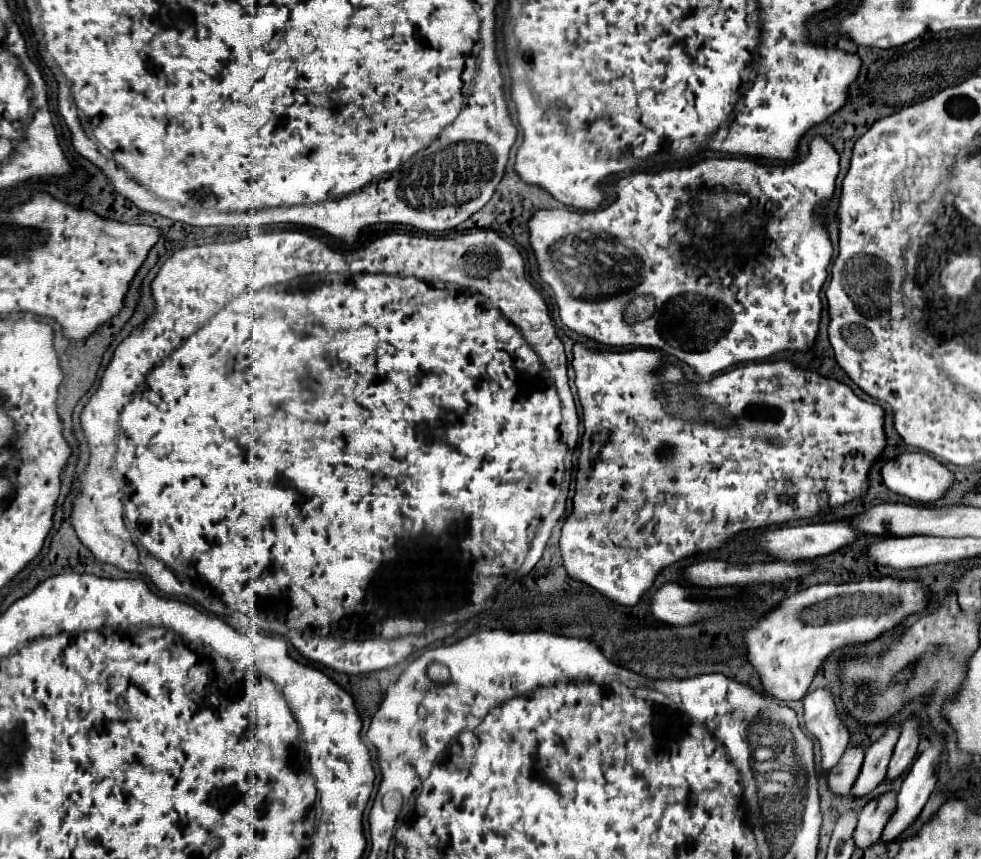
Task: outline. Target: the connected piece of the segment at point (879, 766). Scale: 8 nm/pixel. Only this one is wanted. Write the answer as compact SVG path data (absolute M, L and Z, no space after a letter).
M893 728L893 730L887 730L881 738L877 738L867 748L861 774L859 774L857 782L851 788L851 796L853 798L867 796L867 792L875 790L885 780L889 758L893 754L893 746L897 744L897 738L899 738L899 730Z

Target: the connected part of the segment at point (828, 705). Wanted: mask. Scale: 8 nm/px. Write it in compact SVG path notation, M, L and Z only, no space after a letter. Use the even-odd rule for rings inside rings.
M819 688L803 698L805 728L821 744L823 768L829 772L843 756L849 744L849 728L845 718L837 712L835 696Z

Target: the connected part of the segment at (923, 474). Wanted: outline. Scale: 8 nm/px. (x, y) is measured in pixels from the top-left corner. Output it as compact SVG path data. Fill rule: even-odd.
M905 452L895 460L887 460L883 464L881 474L883 474L885 486L891 492L907 496L907 498L911 498L915 502L927 502L927 504L943 498L949 492L949 488L953 486L953 482L955 482L953 472L945 464L941 464L937 458L933 458L933 456L925 454L925 452Z

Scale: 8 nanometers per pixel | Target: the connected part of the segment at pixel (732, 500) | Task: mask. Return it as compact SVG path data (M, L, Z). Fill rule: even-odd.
M577 342L575 344L575 348L573 348L573 368L575 368L575 374L577 374L577 380L575 380L575 384L577 384L577 394L581 394L581 398L579 398L579 402L581 402L581 406L583 406L583 424L585 424L585 434L583 434L583 446L581 446L581 458L579 458L579 478L577 478L577 490L575 490L575 498L573 498L573 510L571 510L571 514L567 516L567 520L565 520L565 524L563 524L563 534L561 534L561 540L559 540L559 546L561 546L561 556L563 556L563 566L565 566L565 570L567 570L567 574L571 576L571 578L575 578L575 580L579 580L579 582L583 582L583 584L587 584L587 586L591 586L591 588L595 588L597 592L601 592L603 596L607 596L609 600L613 600L613 602L617 602L617 604L623 604L623 606L629 606L629 608L633 608L633 606L637 606L639 604L639 600L641 600L641 596L653 586L653 582L655 582L655 578L665 570L665 568L669 568L671 564L675 564L675 562L681 562L681 560L687 560L687 558L693 558L695 554L699 554L699 552L707 552L707 550L717 550L717 548L721 548L721 546L725 546L733 536L737 536L737 534L741 534L741 532L747 532L747 530L759 530L759 528L767 528L767 526L779 526L779 524L785 524L785 522L791 522L791 520L799 520L799 518L813 518L813 516L817 516L821 510L827 510L827 508L837 508L837 506L843 506L843 504L847 504L847 502L851 502L851 500L857 500L857 498L863 498L865 494L867 494L867 488L869 488L869 470L871 470L871 466L875 464L875 460L881 456L881 452L885 450L885 446L887 446L887 436L885 436L885 430L883 430L883 424L885 424L885 410L881 408L881 406L877 406L877 404L871 404L871 402L865 402L865 400L861 400L861 398L857 398L855 394L853 394L853 390L849 388L849 386L845 386L845 384L841 384L841 382L837 382L837 380L833 380L833 378L825 378L825 376L821 376L821 374L817 374L817 372L813 372L813 370L807 370L807 368L799 368L799 366L795 366L793 362L789 362L789 360L773 360L773 362L751 362L751 364L745 364L745 366L739 366L739 368L733 368L733 370L729 370L729 372L723 372L721 376L715 376L715 378L711 378L709 382L703 382L703 396L701 394L695 394L695 392L687 392L687 394L683 394L683 390L681 390L681 386L679 383L681 378L683 378L683 374L676 367L673 366L669 361L667 361L667 357L663 354L659 354L659 352L655 352L655 350L643 350L643 348L637 348L637 350L627 350L627 352L615 352L615 350L591 350L591 348L587 348L585 344L581 344L581 342ZM723 408L727 408L735 418L737 418L737 424L733 426L733 428L715 428L715 426L711 426L711 424L703 424L703 422L693 422L693 420L705 420L705 422L713 422L713 424L727 424L731 418L729 418L729 414L723 410ZM617 420L627 420L629 424L633 424L633 446L627 446L627 442L629 442L629 428L627 426L617 426ZM597 434L601 434L601 436L605 436L605 442L603 442L603 448L601 448L601 452L595 456L595 458L591 458L591 446L593 446L593 440L597 438ZM667 450L671 450L673 452L673 460L669 460L669 458L665 458L665 452Z

